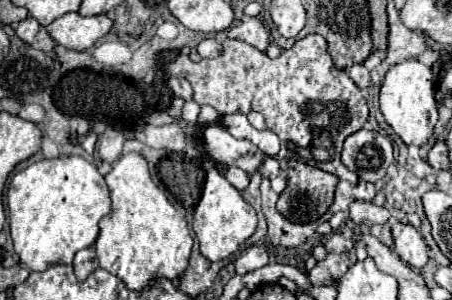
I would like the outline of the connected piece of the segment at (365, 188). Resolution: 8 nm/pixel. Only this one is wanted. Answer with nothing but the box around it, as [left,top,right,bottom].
[353,182,377,202]

